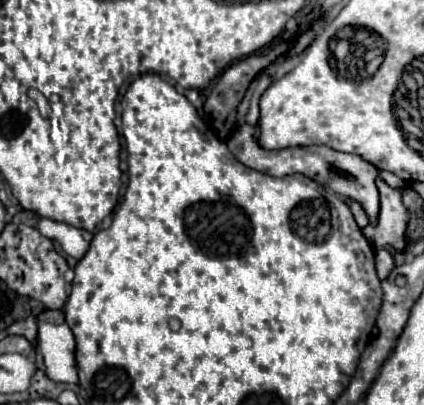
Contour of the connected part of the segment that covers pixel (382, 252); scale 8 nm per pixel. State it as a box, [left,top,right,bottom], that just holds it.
[376,249,394,279]

